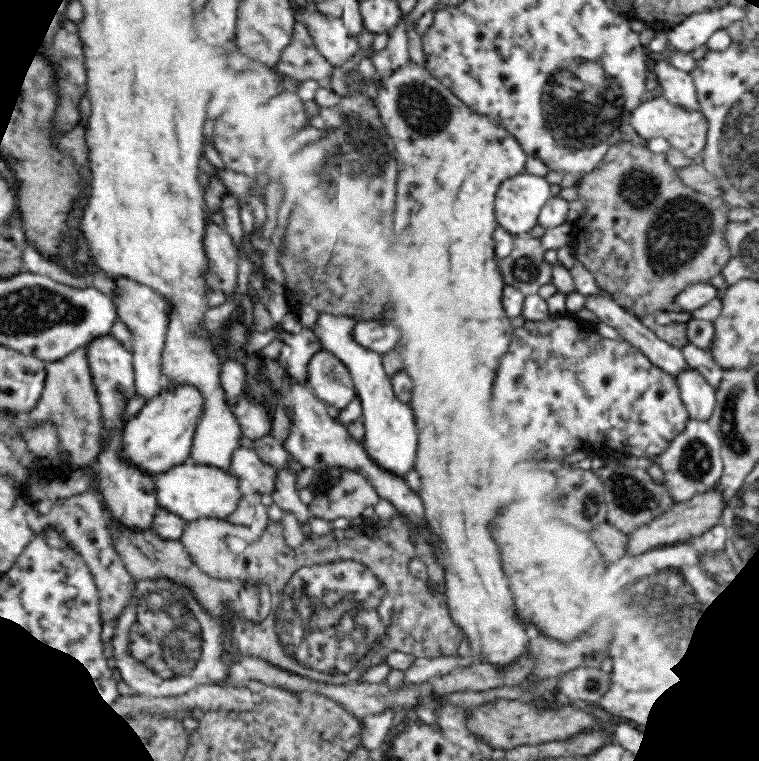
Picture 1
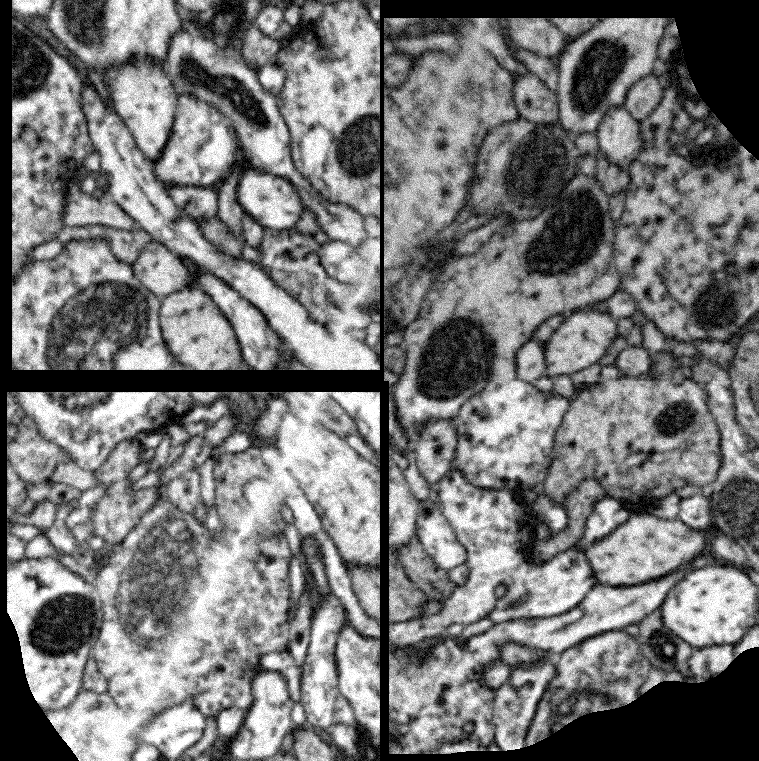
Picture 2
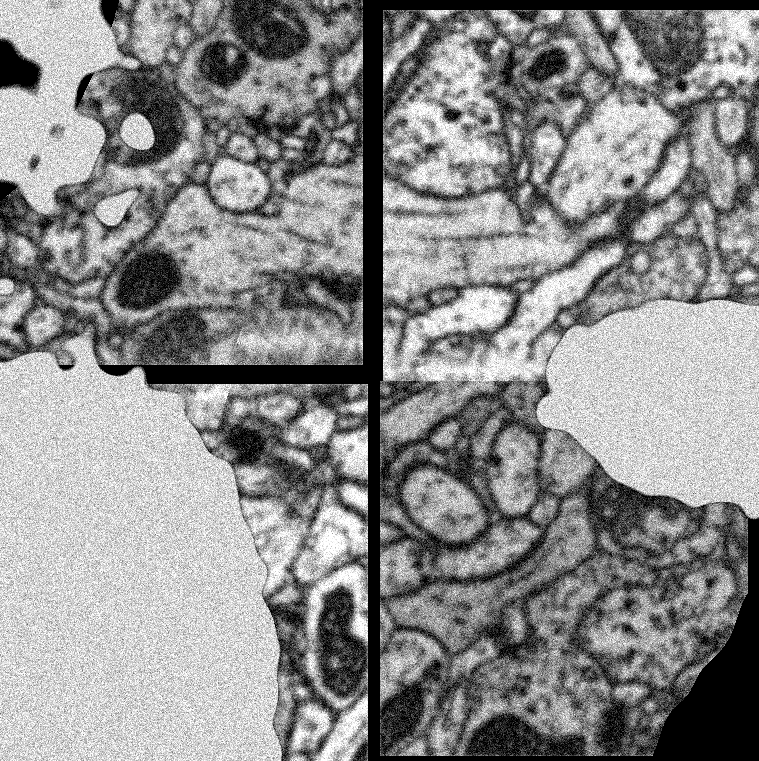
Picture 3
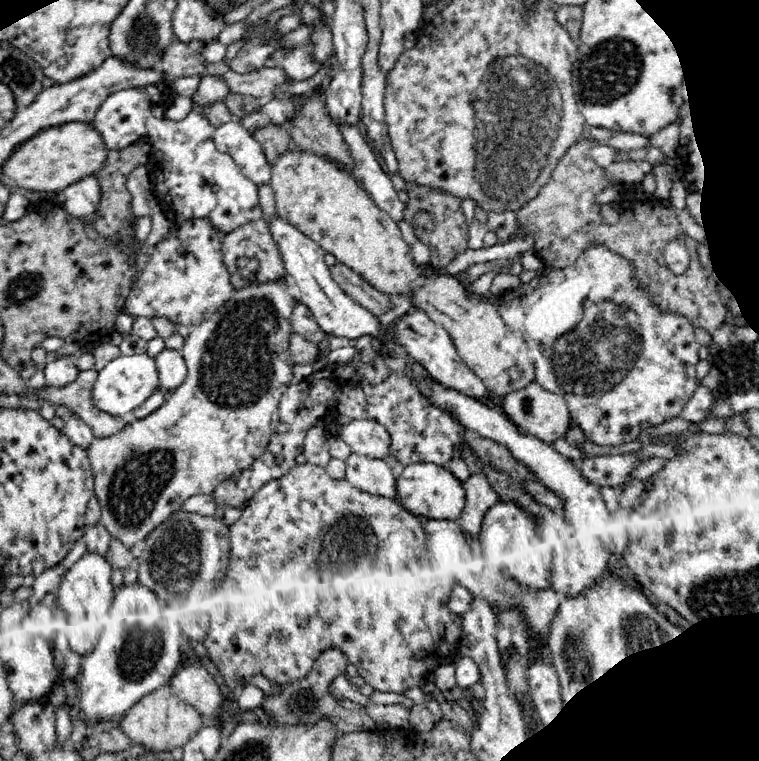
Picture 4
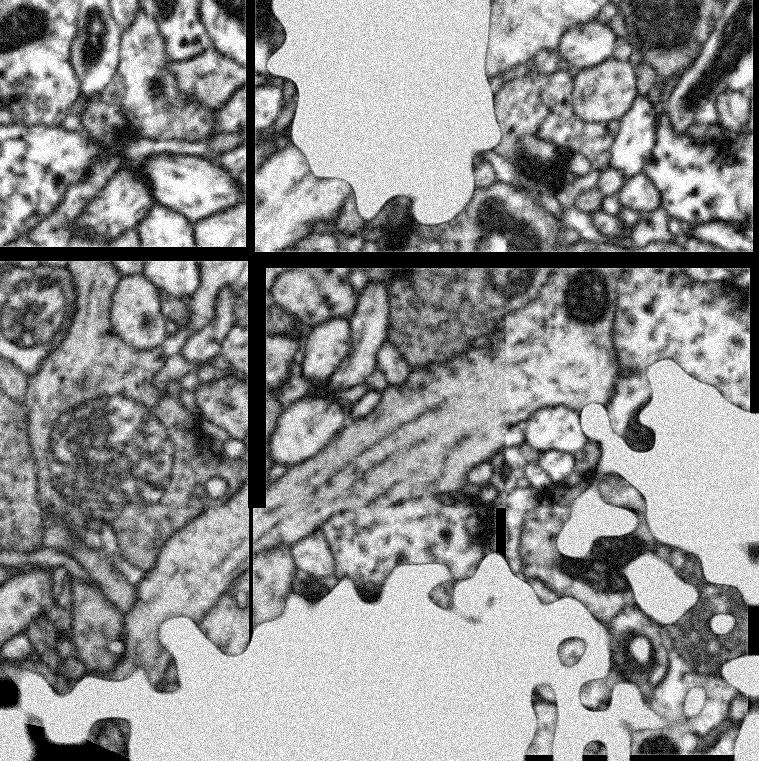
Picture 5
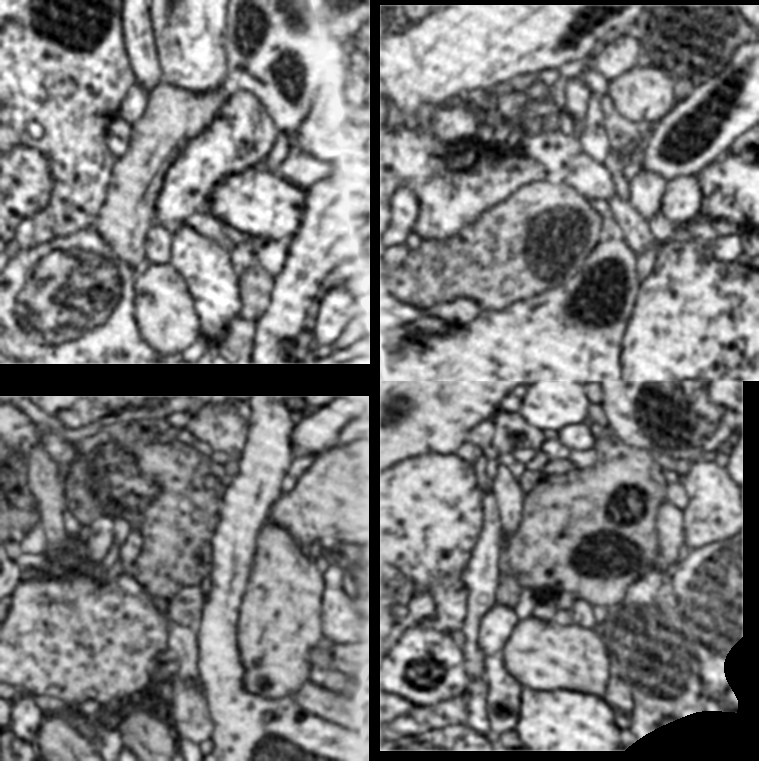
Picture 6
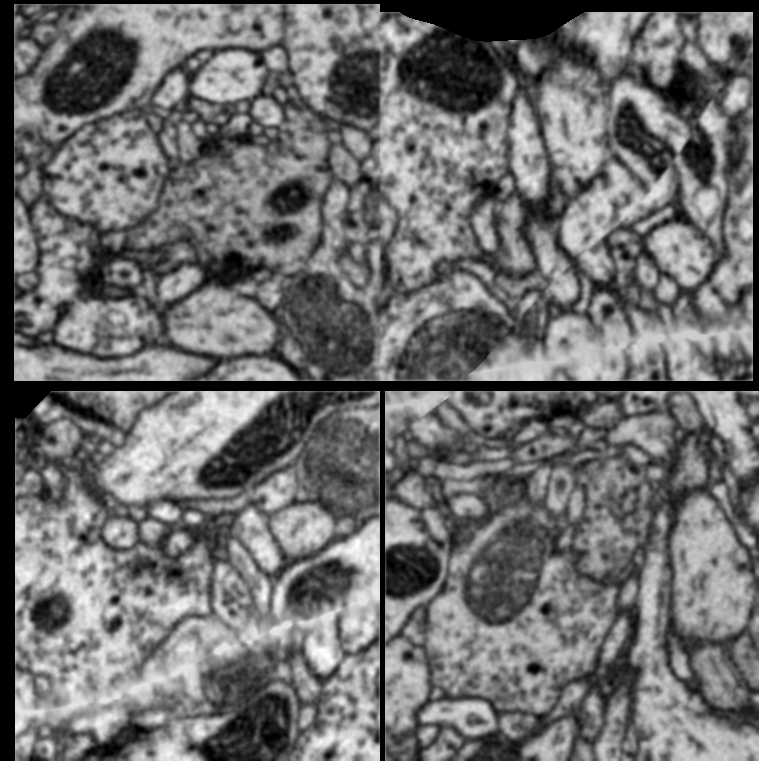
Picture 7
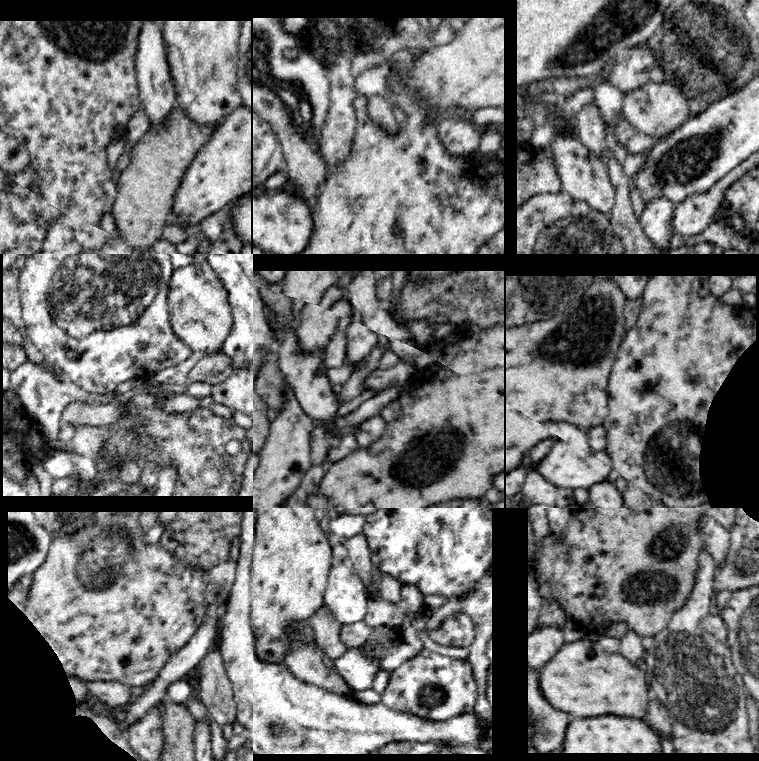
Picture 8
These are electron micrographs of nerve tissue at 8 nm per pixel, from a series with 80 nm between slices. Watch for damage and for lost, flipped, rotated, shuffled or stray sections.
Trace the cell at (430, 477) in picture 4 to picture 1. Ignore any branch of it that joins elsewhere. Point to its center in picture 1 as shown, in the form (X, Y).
(159, 436)

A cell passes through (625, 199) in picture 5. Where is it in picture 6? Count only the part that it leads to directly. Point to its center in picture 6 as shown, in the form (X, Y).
(683, 197)

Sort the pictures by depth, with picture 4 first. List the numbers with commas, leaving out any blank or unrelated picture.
4, 2, 7, 8, 6, 3, 1, 5

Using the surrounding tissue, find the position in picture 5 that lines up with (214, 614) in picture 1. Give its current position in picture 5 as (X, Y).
(78, 340)

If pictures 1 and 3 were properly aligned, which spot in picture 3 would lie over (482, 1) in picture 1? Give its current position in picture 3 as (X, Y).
(33, 223)

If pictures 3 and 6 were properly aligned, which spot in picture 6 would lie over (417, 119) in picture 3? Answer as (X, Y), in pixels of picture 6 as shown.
(457, 521)

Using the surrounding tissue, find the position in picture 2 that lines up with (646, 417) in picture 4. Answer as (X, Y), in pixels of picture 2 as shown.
(55, 256)

